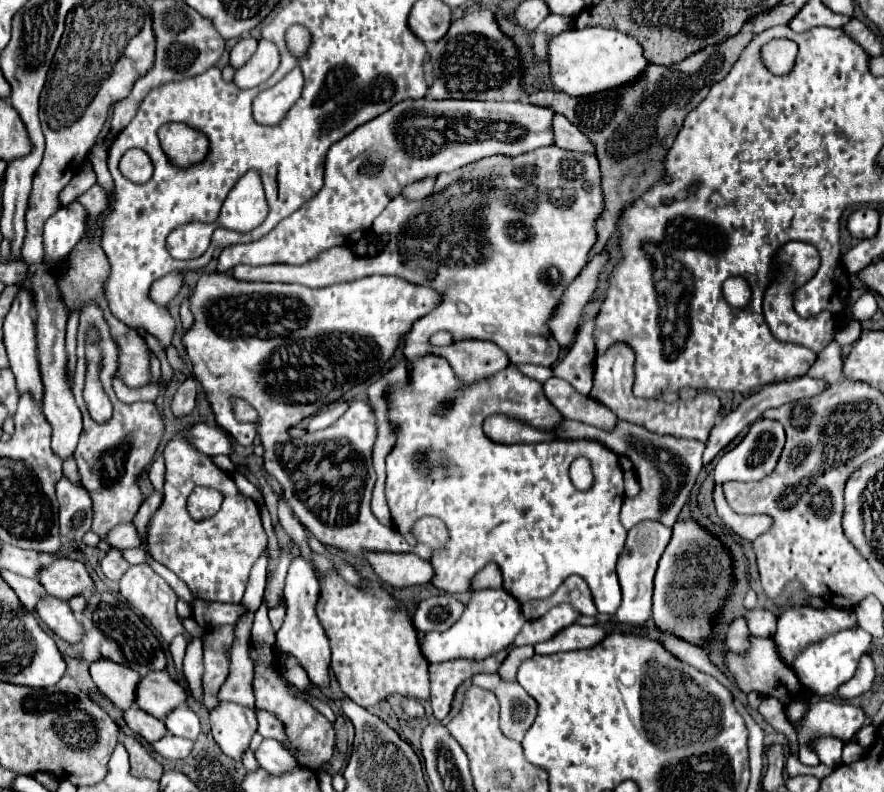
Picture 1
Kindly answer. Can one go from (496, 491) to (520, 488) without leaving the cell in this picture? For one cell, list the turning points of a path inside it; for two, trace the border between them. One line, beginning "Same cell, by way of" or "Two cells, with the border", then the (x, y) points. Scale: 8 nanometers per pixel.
Same cell, by way of (503, 478)

